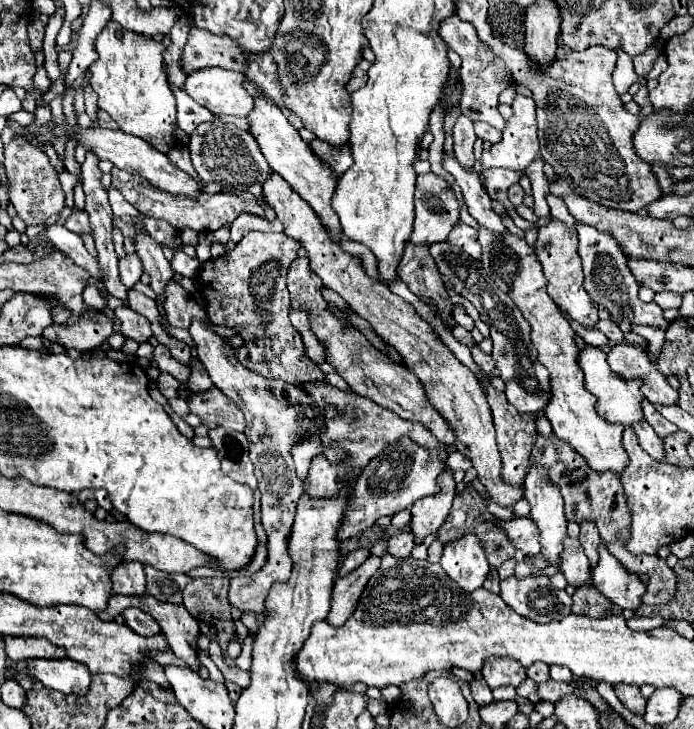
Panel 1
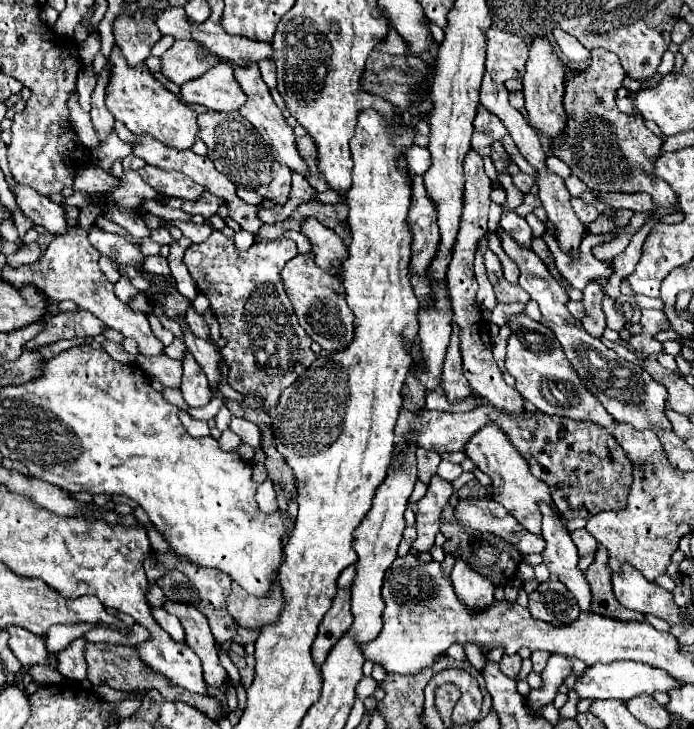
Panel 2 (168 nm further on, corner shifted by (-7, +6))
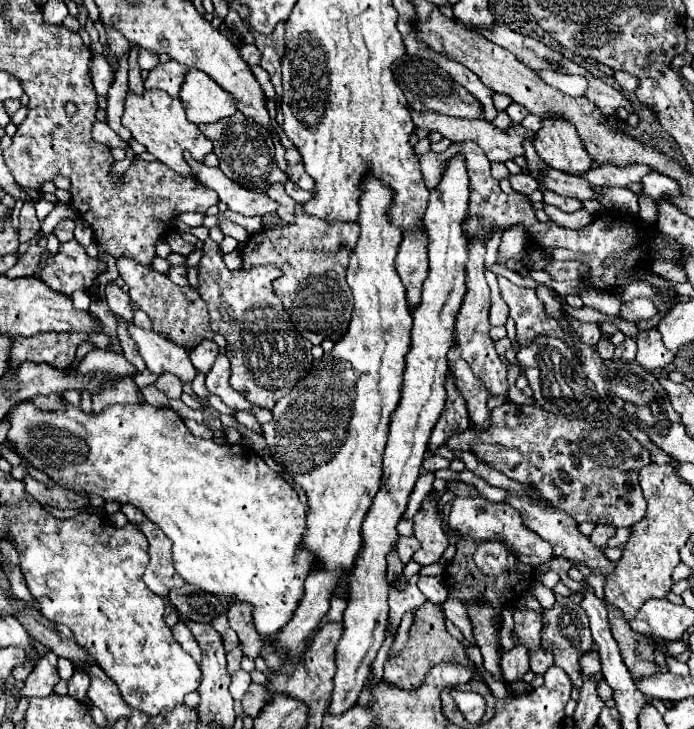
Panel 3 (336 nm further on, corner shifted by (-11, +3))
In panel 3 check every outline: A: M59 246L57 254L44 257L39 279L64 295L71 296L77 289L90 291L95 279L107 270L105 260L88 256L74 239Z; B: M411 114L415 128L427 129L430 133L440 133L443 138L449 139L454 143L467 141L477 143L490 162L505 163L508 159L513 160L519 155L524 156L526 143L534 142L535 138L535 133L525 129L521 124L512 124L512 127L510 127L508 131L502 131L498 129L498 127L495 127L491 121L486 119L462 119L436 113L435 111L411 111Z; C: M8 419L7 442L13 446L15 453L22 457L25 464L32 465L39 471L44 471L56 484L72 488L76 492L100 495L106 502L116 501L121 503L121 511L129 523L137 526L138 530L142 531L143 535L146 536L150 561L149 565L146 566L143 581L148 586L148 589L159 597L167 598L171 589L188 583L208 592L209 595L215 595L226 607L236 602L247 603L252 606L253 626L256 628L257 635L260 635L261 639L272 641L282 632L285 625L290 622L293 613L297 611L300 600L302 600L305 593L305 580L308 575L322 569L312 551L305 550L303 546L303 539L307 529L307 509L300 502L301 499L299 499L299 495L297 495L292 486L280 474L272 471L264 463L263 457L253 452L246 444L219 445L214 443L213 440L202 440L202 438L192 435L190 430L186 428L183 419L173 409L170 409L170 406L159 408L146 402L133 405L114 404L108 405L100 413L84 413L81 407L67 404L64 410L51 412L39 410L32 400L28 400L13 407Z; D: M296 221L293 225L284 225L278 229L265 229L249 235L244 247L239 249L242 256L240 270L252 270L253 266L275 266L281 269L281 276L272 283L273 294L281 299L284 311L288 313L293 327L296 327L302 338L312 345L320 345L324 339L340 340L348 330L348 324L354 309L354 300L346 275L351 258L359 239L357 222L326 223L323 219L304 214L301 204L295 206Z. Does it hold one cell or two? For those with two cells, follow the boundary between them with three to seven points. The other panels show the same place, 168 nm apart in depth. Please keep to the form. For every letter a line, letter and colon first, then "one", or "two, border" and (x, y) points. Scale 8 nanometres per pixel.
A: one
B: one
C: two, border (121, 505), (129, 503), (135, 506), (170, 541), (171, 563), (175, 572), (185, 582)
D: one

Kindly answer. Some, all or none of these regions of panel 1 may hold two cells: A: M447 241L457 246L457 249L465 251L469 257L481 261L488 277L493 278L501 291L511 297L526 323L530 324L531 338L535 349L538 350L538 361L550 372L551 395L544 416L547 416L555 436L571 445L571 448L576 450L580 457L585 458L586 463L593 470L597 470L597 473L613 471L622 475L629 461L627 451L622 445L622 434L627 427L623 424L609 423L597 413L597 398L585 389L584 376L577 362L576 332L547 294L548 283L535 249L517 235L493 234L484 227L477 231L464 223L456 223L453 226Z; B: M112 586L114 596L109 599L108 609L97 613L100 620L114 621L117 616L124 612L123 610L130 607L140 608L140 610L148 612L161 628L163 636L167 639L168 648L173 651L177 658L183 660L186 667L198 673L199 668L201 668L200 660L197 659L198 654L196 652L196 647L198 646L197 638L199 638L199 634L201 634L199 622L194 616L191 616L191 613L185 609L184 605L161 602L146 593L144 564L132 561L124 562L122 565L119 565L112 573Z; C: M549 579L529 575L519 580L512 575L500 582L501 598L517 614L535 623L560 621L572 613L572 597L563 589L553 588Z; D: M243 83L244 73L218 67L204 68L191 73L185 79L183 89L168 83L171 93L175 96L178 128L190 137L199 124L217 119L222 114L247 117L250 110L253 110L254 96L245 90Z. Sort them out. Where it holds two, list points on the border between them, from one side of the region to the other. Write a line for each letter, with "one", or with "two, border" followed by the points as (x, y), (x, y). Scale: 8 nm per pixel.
A: two, border (478, 231), (477, 240), (481, 249), (479, 259)
B: two, border (146, 593), (141, 595), (114, 594)
C: one
D: two, border (184, 89), (193, 100), (218, 116)

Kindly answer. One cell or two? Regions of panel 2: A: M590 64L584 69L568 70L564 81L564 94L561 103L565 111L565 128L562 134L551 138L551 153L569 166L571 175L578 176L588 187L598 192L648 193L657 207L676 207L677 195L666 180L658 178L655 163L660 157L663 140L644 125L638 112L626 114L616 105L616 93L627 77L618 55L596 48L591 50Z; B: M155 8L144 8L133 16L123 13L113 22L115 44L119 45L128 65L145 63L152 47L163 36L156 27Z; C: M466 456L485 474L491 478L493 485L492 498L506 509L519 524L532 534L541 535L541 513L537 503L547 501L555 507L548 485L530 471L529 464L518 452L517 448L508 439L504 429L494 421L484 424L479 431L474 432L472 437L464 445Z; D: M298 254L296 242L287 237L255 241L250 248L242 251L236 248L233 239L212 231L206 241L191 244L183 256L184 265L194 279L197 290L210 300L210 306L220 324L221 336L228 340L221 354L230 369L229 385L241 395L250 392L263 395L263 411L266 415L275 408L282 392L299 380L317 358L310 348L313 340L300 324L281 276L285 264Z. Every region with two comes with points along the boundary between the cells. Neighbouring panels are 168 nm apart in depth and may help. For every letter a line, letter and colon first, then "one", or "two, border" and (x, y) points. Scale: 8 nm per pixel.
A: one
B: one
C: one
D: one

